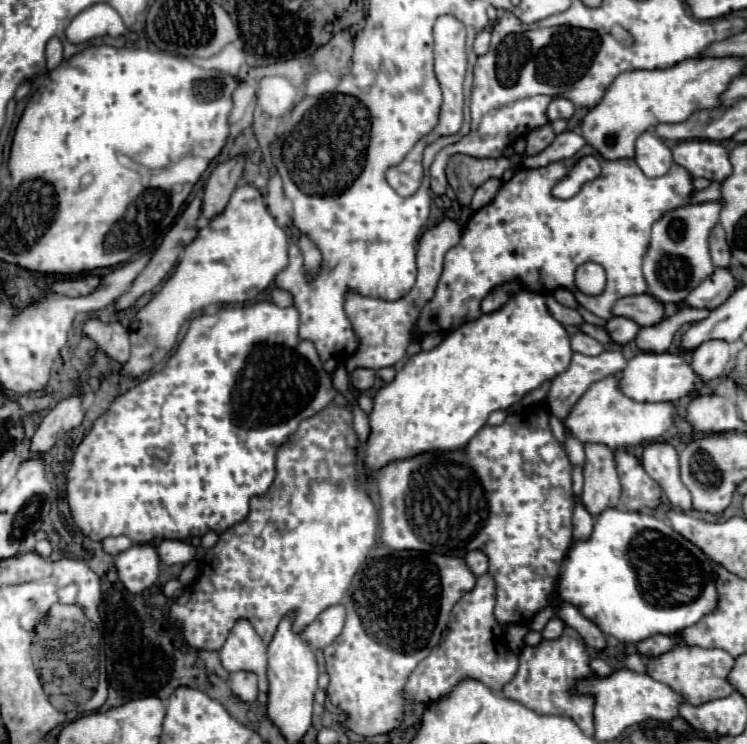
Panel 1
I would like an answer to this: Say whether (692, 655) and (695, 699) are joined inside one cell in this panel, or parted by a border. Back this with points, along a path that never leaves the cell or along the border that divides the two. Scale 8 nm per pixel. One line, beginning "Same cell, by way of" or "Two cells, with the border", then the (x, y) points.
Same cell, by way of (685, 676)

